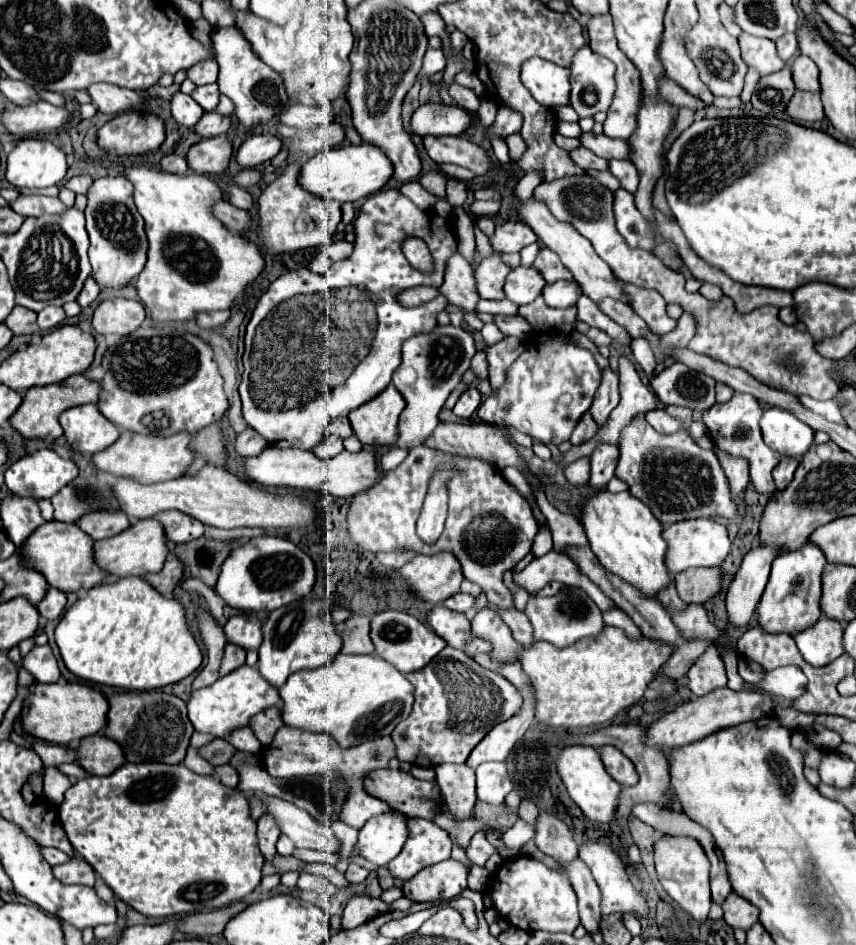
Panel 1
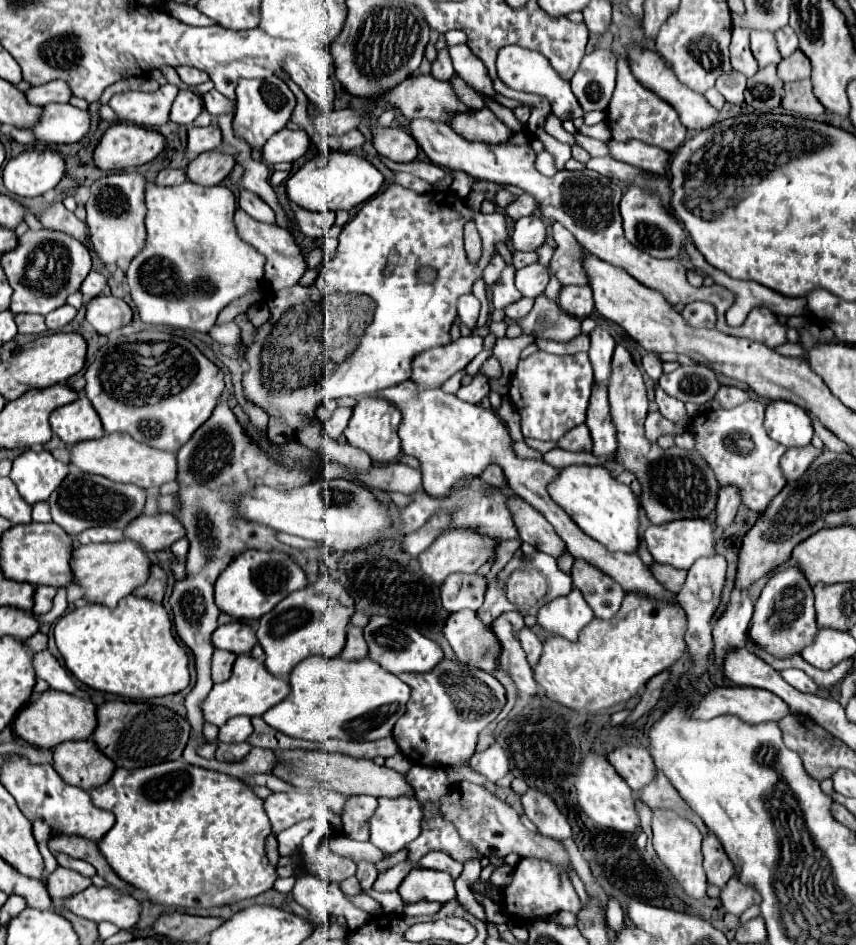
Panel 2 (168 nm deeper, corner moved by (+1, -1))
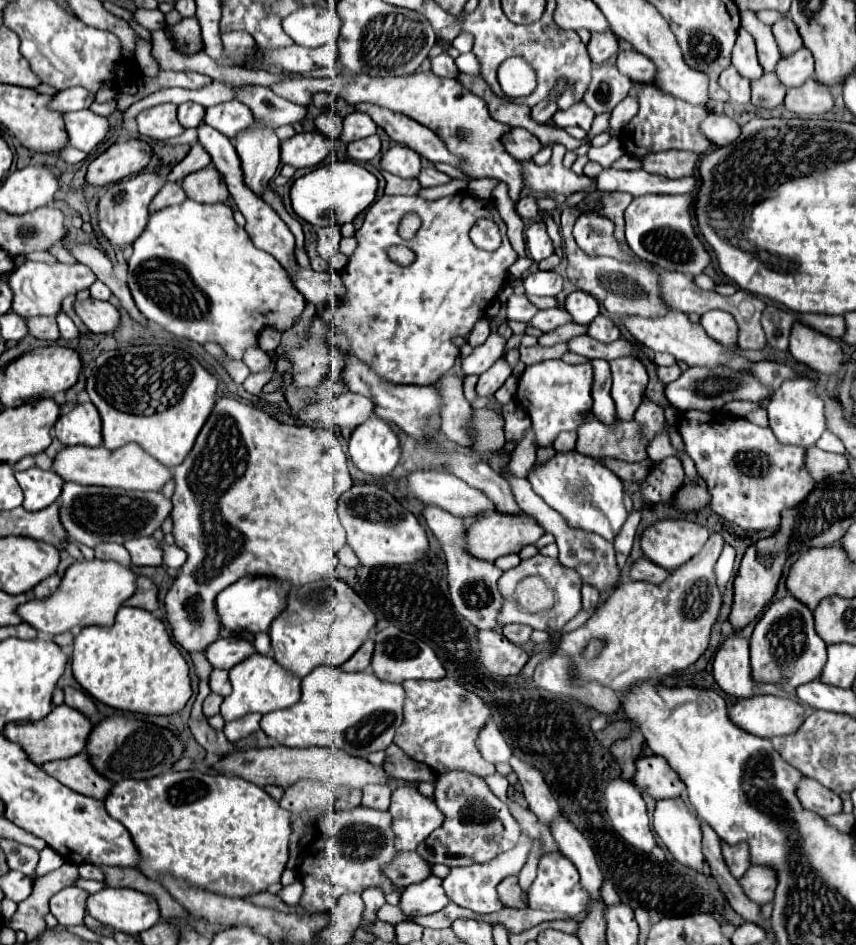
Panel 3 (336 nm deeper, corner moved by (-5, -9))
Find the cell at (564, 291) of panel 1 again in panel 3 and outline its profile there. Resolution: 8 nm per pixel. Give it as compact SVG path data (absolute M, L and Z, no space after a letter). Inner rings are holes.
M575 290L565 298L565 310L573 316L577 324L589 324L591 318L599 314L599 304L591 294Z

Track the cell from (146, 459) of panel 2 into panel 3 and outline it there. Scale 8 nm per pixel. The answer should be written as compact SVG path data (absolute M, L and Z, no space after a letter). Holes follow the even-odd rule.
M127 444L119 450L105 450L103 446L69 446L63 448L53 458L53 472L57 472L65 482L75 482L81 486L107 486L107 488L125 488L125 490L161 490L163 484L171 478L169 468L151 458L141 446Z

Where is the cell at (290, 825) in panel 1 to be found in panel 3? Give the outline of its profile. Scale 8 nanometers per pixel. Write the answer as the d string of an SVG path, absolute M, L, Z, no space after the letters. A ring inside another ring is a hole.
M417 852L399 854L391 864L385 866L385 874L393 880L393 884L405 888L413 882L423 882L431 876L431 864L419 858Z

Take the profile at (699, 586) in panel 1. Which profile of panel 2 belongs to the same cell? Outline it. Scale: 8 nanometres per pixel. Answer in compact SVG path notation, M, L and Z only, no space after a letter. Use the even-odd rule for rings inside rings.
M655 564L653 568L651 568L651 572L653 572L653 576L667 588L667 590L671 590L671 592L679 592L681 590L681 586L685 584L685 574L687 574L687 570L677 570L677 568L673 568L673 566L665 566L665 564Z

